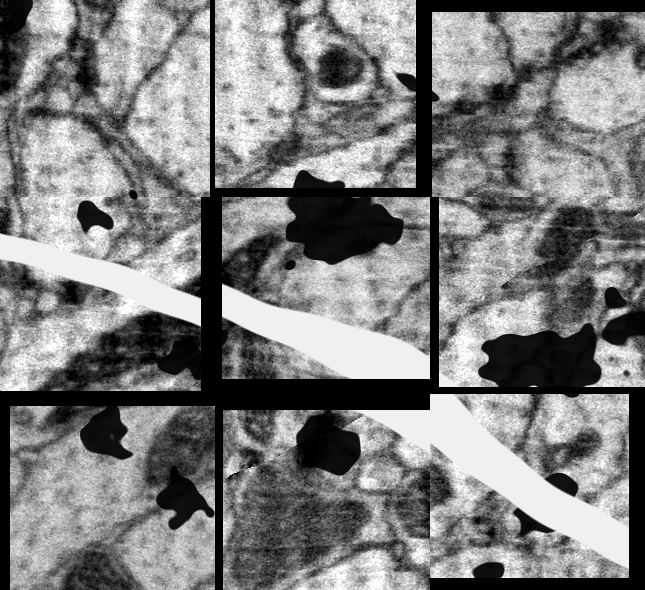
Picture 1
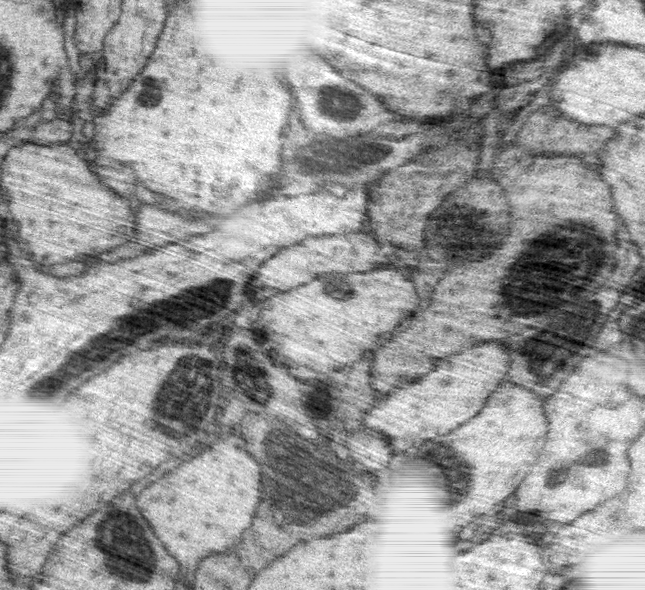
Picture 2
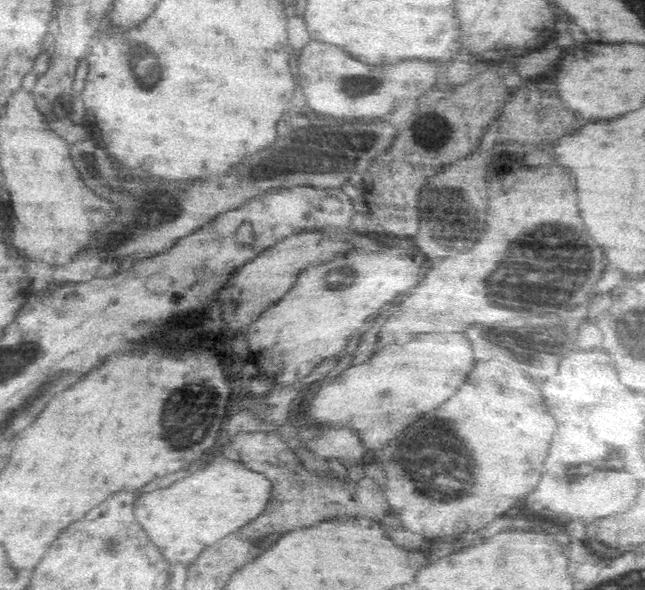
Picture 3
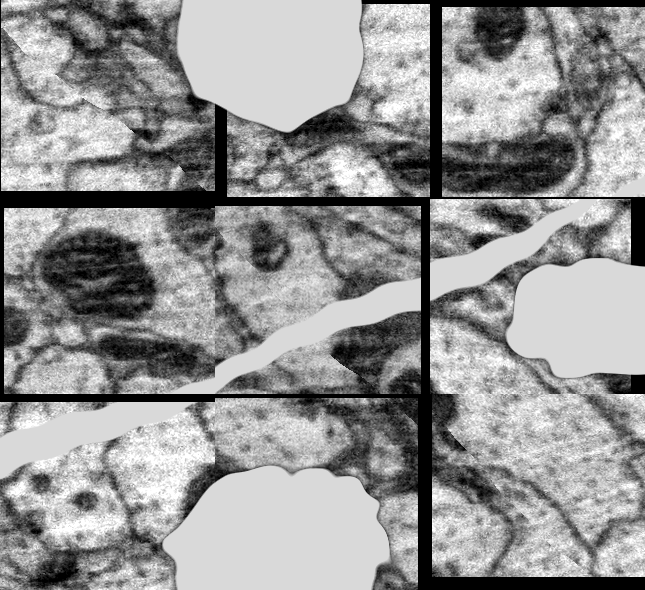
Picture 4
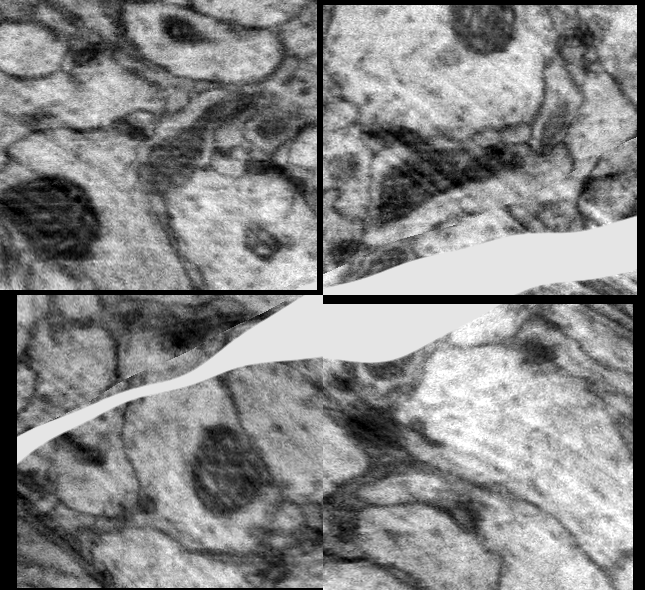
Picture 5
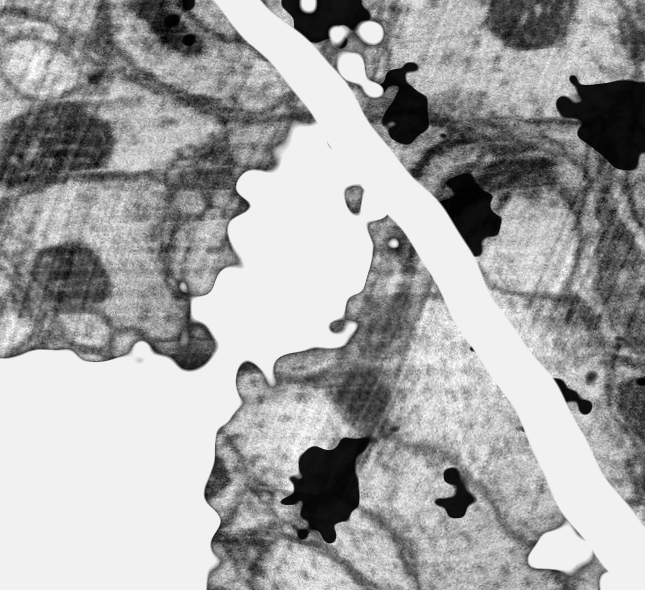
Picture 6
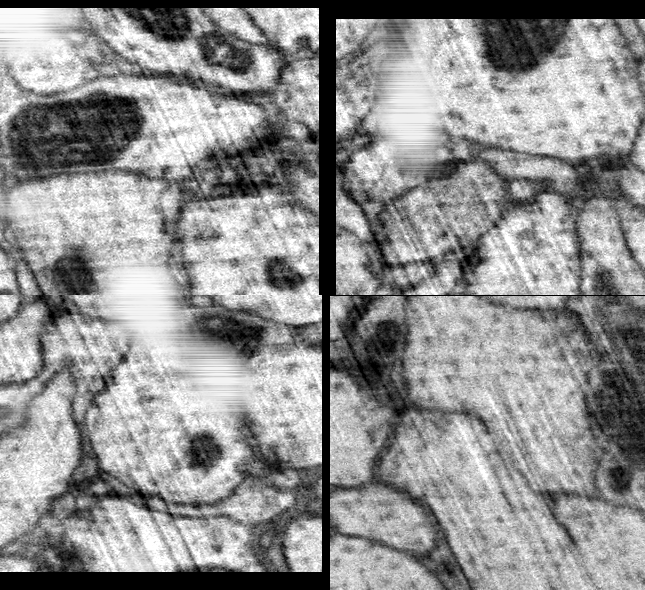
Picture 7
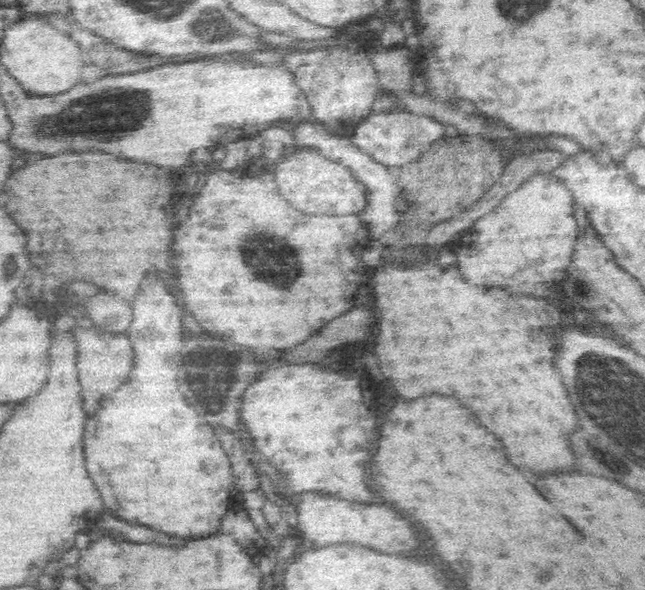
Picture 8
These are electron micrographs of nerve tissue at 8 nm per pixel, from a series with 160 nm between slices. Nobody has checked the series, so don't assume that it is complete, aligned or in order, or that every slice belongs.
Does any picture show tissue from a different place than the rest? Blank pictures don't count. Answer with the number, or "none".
none

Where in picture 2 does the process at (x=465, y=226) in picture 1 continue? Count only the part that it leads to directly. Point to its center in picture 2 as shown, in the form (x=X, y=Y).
(x=355, y=253)

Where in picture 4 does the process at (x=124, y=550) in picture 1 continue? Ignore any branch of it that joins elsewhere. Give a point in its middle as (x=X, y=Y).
(x=408, y=533)

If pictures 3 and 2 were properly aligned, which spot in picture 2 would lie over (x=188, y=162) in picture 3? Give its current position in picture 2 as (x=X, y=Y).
(x=187, y=167)

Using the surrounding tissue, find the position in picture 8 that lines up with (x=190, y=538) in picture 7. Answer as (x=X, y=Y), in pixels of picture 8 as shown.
(x=186, y=569)

